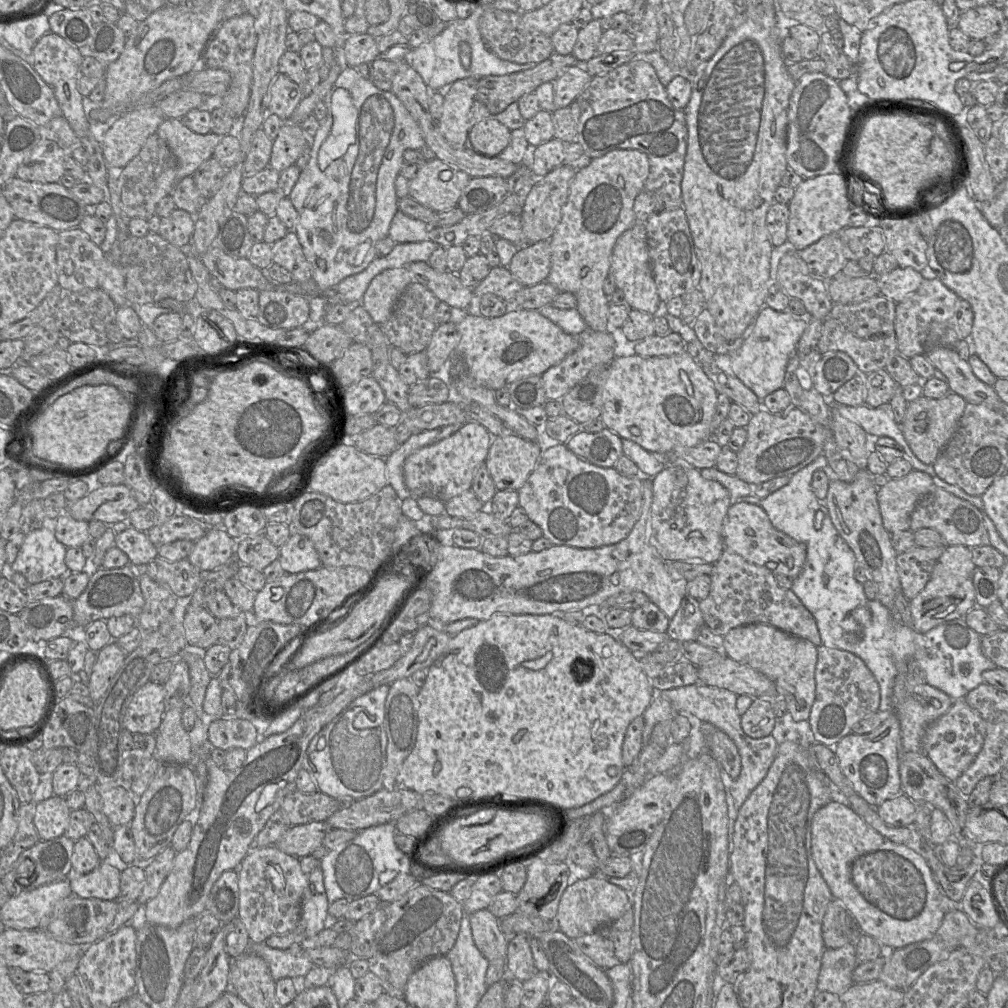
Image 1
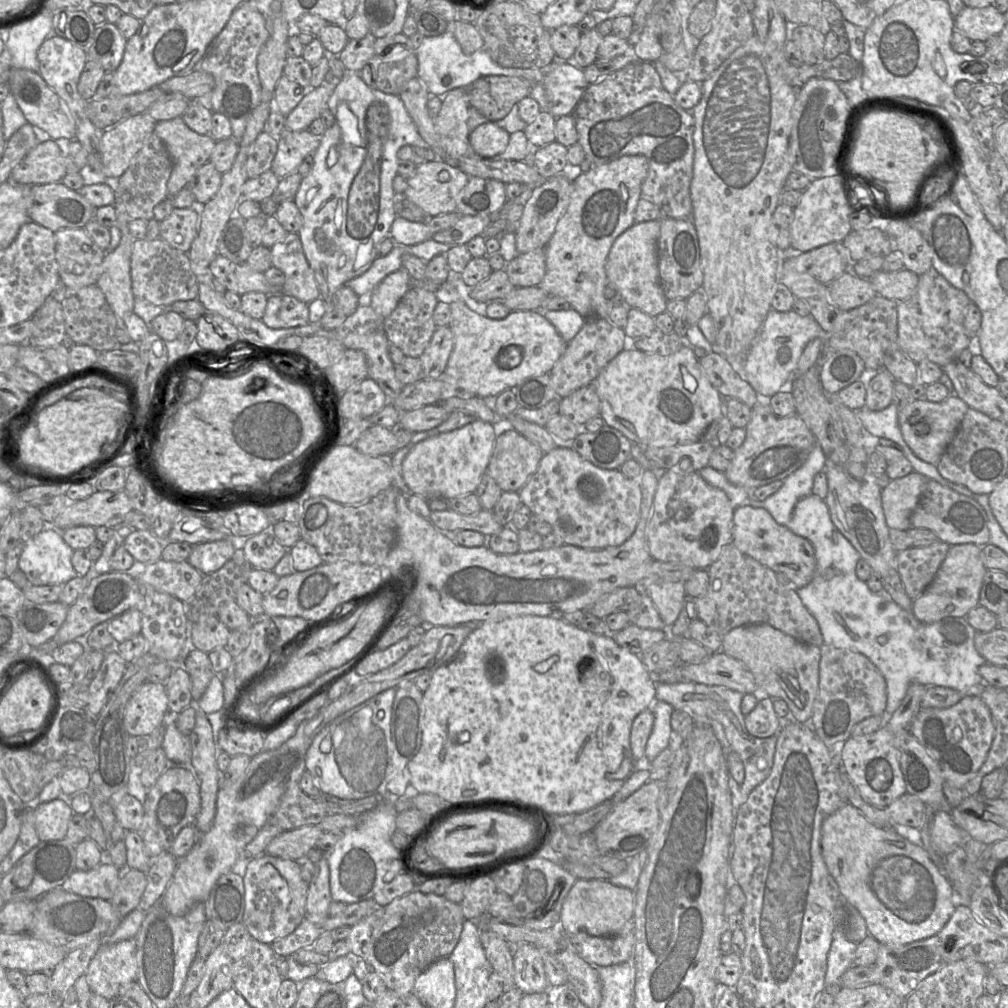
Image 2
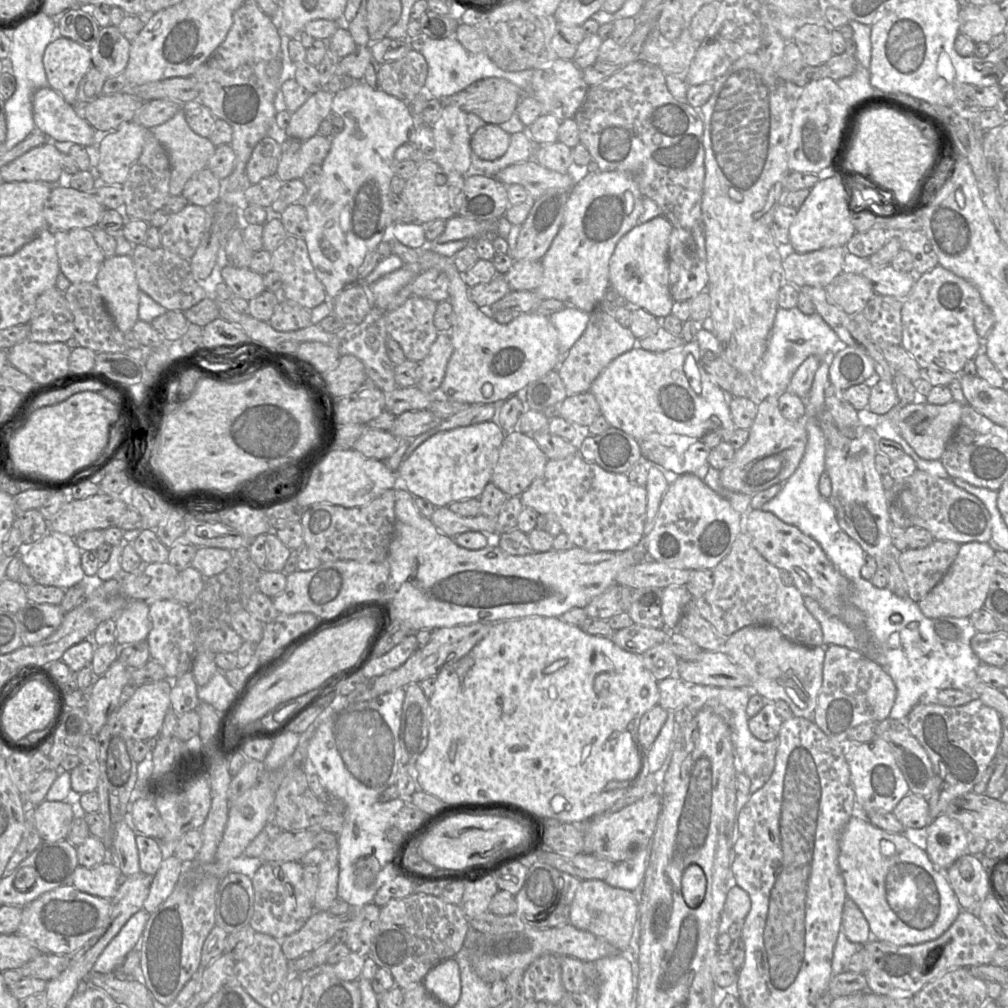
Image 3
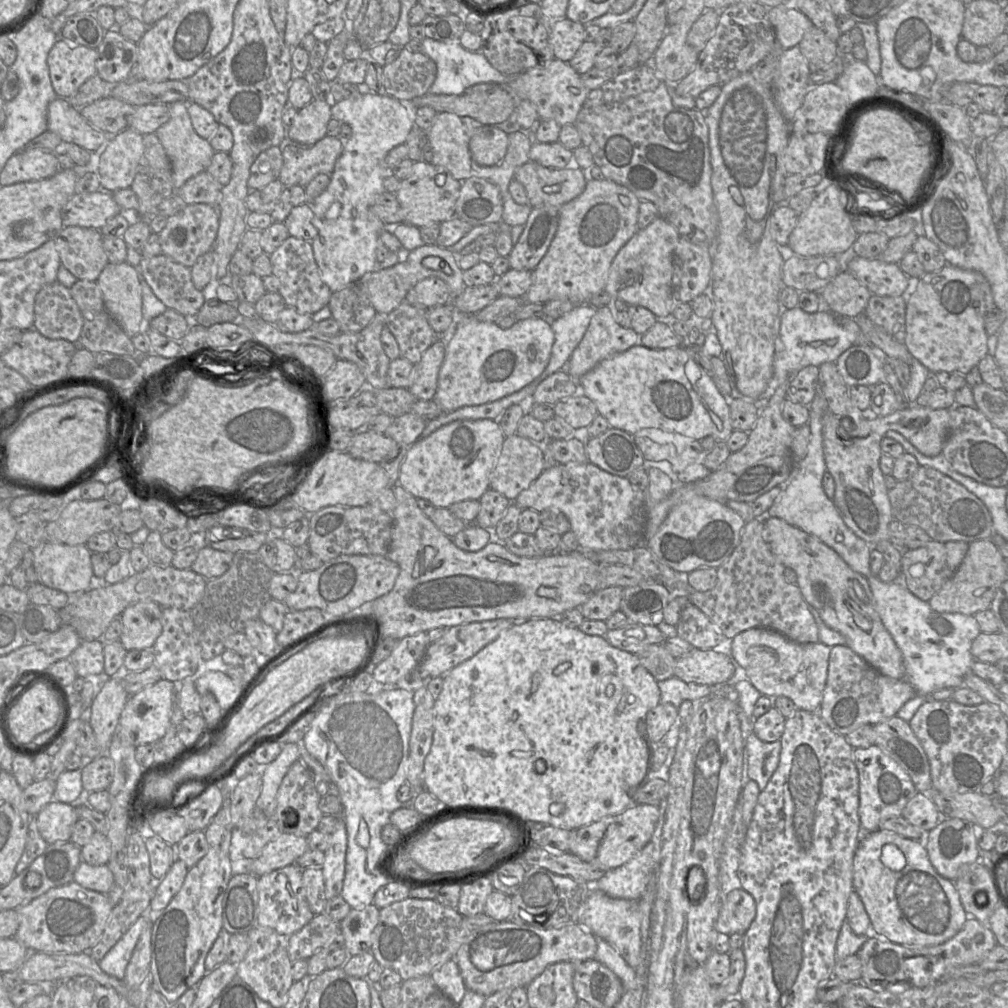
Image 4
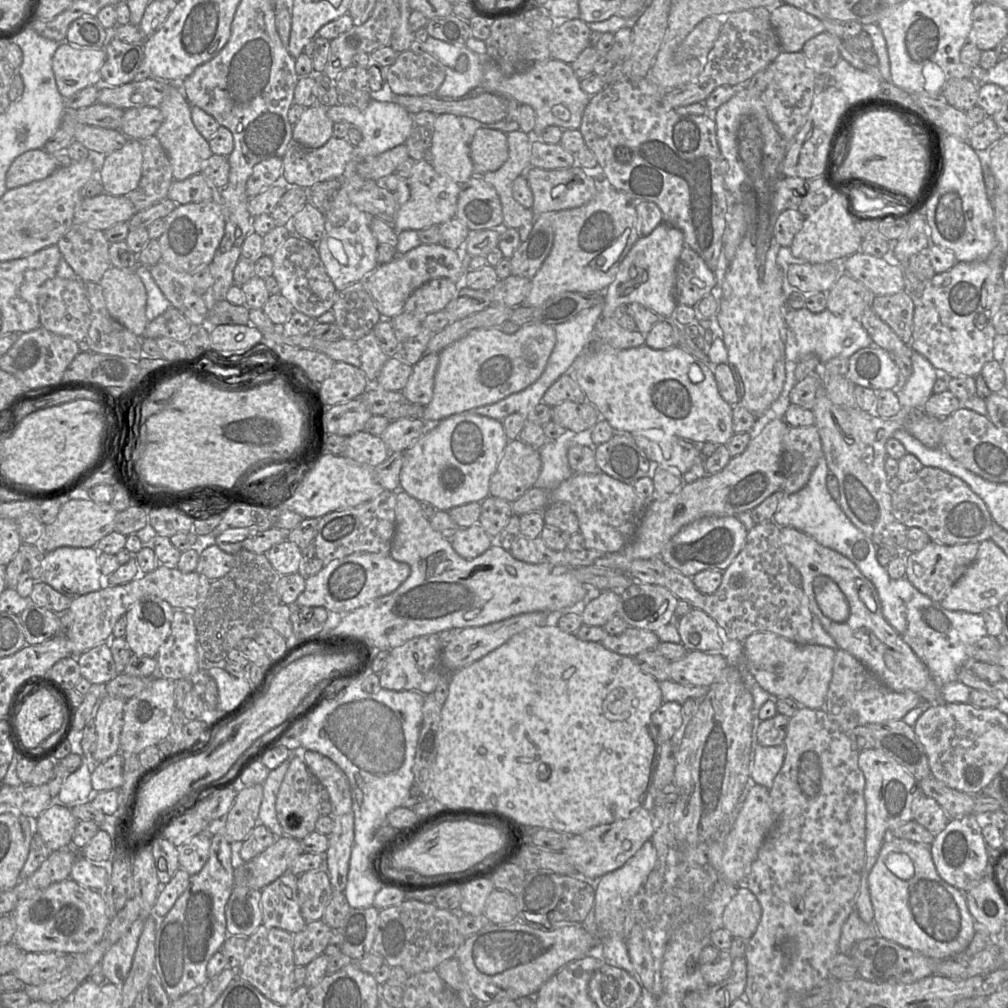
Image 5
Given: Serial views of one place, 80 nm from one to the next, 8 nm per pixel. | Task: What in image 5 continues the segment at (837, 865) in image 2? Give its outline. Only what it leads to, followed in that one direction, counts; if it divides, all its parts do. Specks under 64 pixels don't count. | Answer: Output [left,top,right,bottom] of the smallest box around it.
[868,835,978,959]

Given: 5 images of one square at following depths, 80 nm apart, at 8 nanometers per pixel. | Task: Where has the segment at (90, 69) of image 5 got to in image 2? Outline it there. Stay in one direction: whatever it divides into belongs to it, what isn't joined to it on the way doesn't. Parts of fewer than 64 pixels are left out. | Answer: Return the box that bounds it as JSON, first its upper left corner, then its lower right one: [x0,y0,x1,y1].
[37,35,102,174]

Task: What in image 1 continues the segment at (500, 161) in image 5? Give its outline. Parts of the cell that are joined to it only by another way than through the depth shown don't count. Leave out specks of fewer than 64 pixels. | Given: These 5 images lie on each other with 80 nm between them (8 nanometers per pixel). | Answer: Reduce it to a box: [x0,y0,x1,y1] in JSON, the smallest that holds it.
[468,118,511,156]

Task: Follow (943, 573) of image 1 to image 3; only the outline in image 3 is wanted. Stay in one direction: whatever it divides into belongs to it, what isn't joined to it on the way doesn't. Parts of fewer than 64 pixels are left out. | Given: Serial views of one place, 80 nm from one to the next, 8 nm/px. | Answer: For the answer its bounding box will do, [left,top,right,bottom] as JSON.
[918,542,997,618]

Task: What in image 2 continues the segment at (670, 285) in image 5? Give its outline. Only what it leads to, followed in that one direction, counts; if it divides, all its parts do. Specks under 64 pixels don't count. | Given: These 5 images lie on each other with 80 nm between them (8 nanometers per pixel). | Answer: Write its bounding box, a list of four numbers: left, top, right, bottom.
[606,220,666,318]

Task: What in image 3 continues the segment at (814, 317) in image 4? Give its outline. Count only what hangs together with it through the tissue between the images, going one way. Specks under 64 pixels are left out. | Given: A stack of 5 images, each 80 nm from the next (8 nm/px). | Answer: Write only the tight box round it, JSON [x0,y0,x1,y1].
[753,307,841,405]

